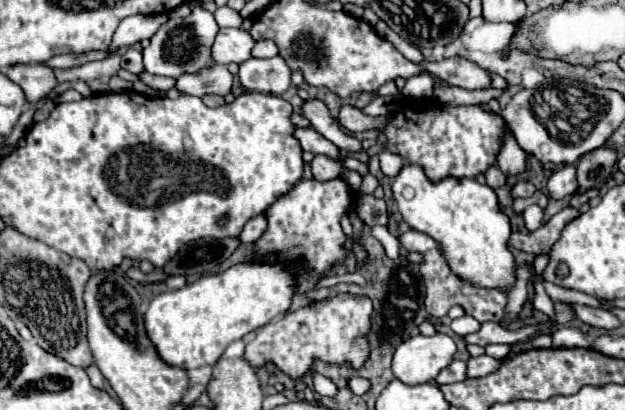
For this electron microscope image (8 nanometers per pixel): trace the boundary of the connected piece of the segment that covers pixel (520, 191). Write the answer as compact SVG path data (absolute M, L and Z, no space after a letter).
M518 180L512 188L510 188L510 196L512 198L528 198L536 192L536 186L528 180Z

